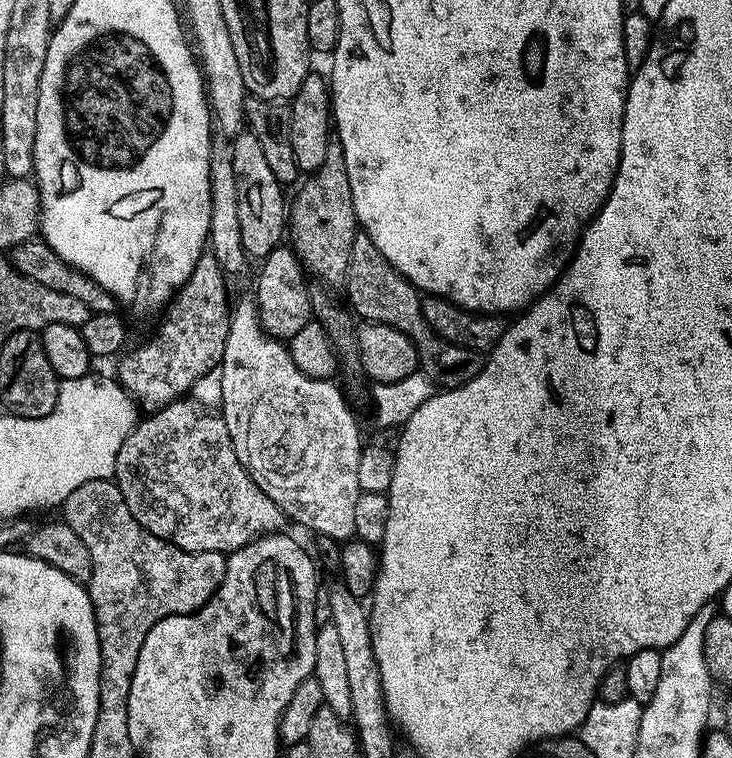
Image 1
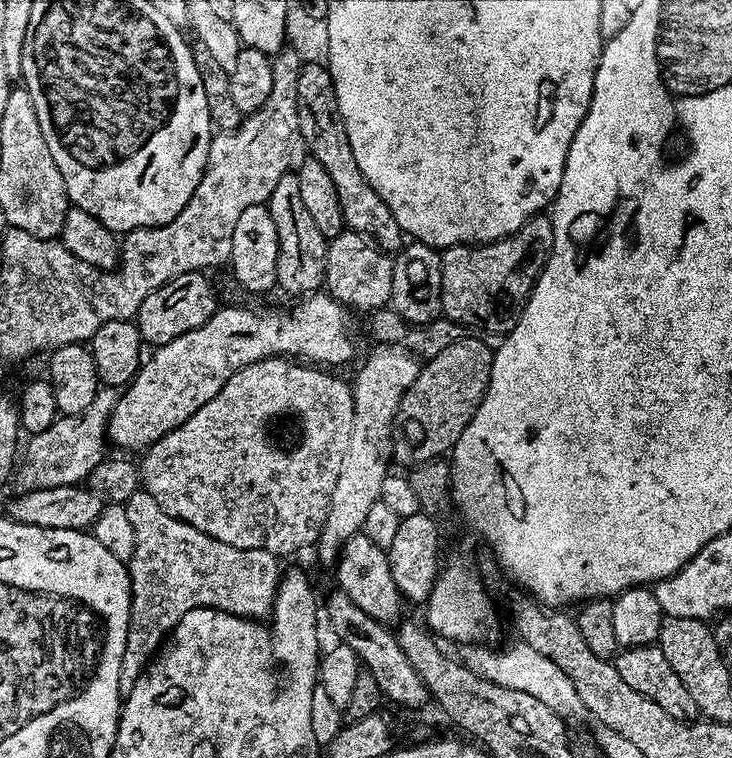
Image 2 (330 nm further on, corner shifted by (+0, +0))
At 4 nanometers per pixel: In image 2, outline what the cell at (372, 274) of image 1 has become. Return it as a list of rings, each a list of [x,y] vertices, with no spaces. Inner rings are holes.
[[[305,63],[298,74],[298,130],[303,147],[308,147],[306,149],[307,155],[313,156],[318,162],[322,162],[323,168],[334,181],[334,190],[338,190],[338,203],[342,205],[345,229],[361,232],[381,252],[389,254],[399,252],[406,243],[406,233],[398,226],[394,214],[390,214],[390,206],[386,206],[386,202],[382,202],[380,195],[366,182],[362,170],[358,170],[358,162],[354,159],[354,150],[350,150],[350,138],[346,138],[346,130],[338,110],[338,98],[334,94],[334,82],[325,66]]]

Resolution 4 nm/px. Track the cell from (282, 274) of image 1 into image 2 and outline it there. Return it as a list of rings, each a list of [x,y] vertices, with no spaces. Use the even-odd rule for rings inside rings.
[[[290,170],[282,178],[278,178],[278,186],[274,186],[274,194],[270,194],[267,205],[270,218],[274,218],[274,230],[278,230],[276,283],[279,291],[289,292],[292,298],[303,298],[321,291],[324,288],[328,241],[302,203],[295,171]]]

